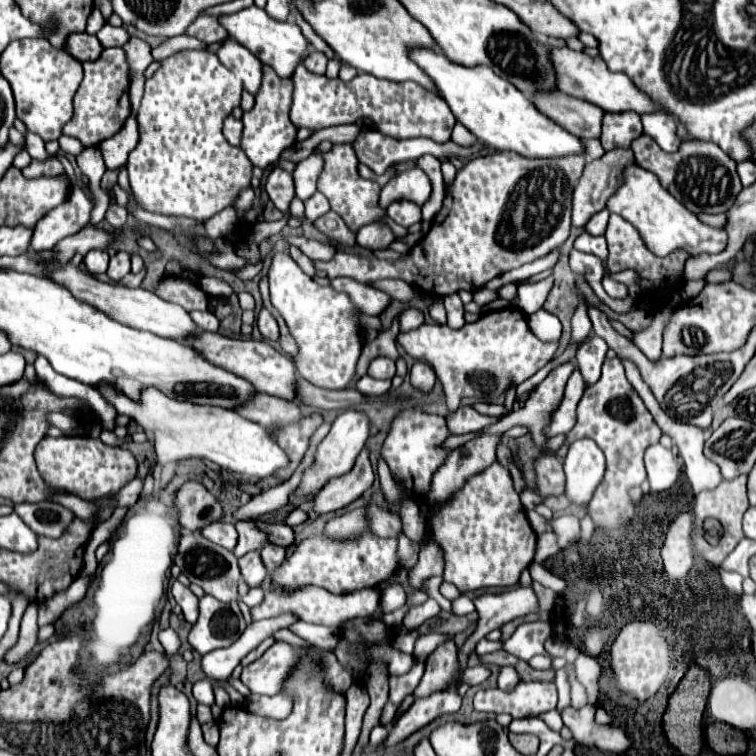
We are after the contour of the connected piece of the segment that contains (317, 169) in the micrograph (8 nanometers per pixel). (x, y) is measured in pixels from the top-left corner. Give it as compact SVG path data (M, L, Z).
M310 154L306 160L297 163L292 172L296 197L305 201L316 192L320 172L322 172L322 158L318 154Z

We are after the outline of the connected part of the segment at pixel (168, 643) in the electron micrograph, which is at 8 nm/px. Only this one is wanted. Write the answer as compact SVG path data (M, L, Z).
M172 628L160 630L158 638L160 638L160 642L162 642L162 646L164 646L164 650L166 650L168 656L174 656L174 654L178 652L178 648L180 648L180 640L178 640L178 634L176 634Z

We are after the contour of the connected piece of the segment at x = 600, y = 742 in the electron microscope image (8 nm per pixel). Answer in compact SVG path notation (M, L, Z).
M596 706L568 708L562 712L562 720L572 730L576 742L584 746L594 746L602 752L624 754L632 746L626 732L618 726L596 724L594 714L596 714Z

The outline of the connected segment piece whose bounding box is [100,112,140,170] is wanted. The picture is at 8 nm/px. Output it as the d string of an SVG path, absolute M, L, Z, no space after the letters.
M132 112L132 116L126 120L124 128L118 134L114 134L112 138L108 138L100 144L106 168L110 168L110 170L122 168L128 160L130 150L136 146L138 138L140 138L138 120L136 120L136 112Z

